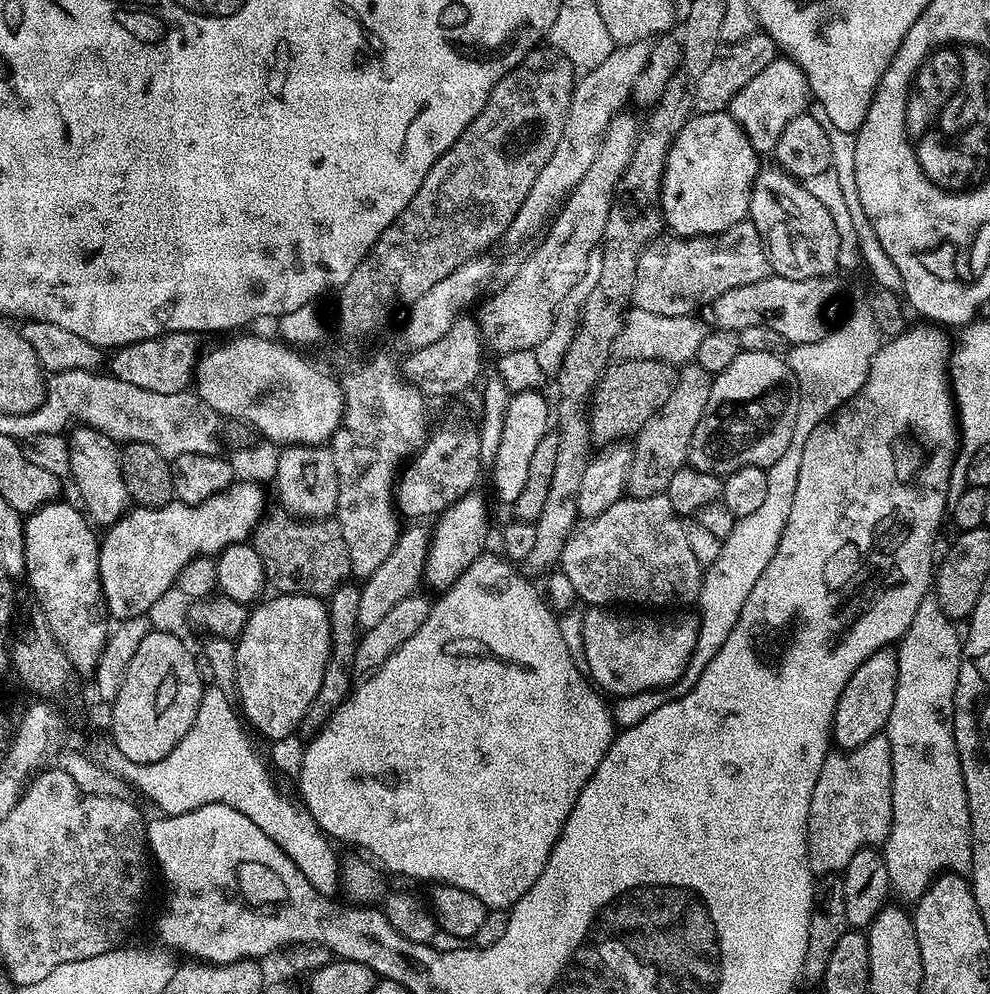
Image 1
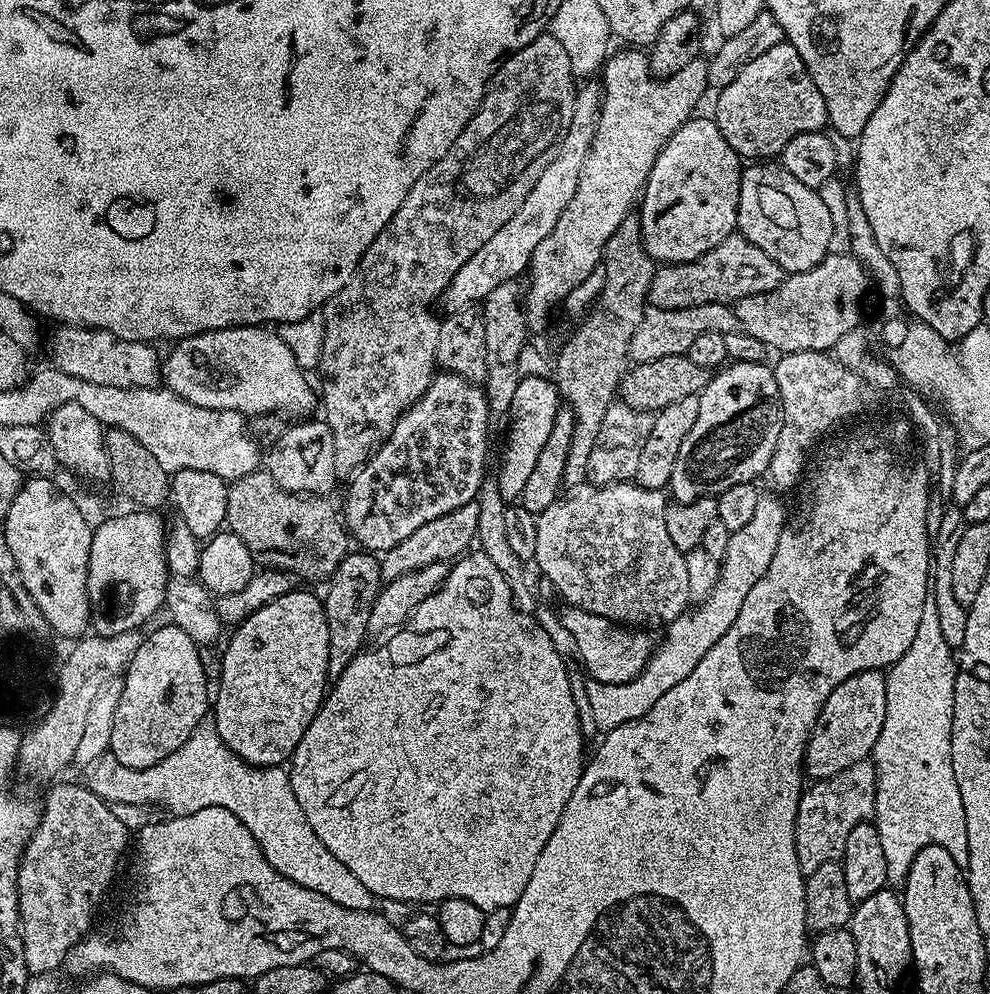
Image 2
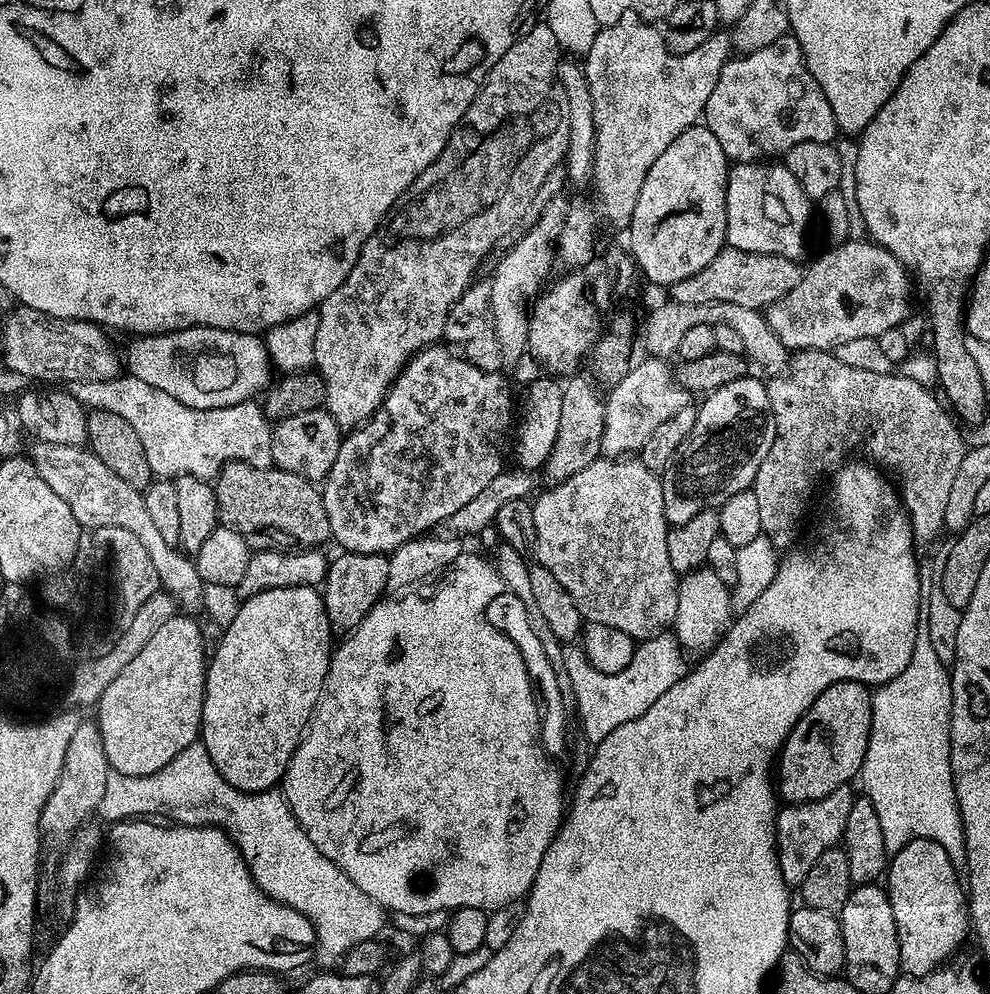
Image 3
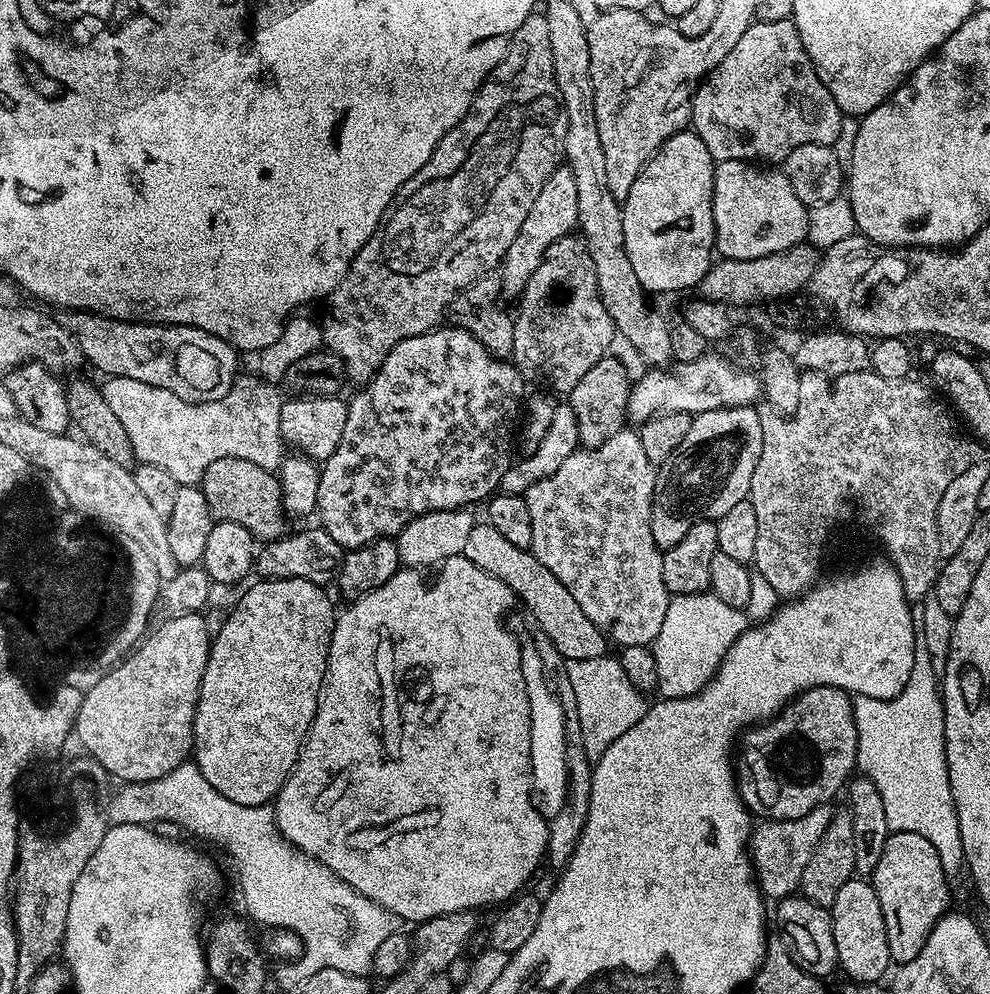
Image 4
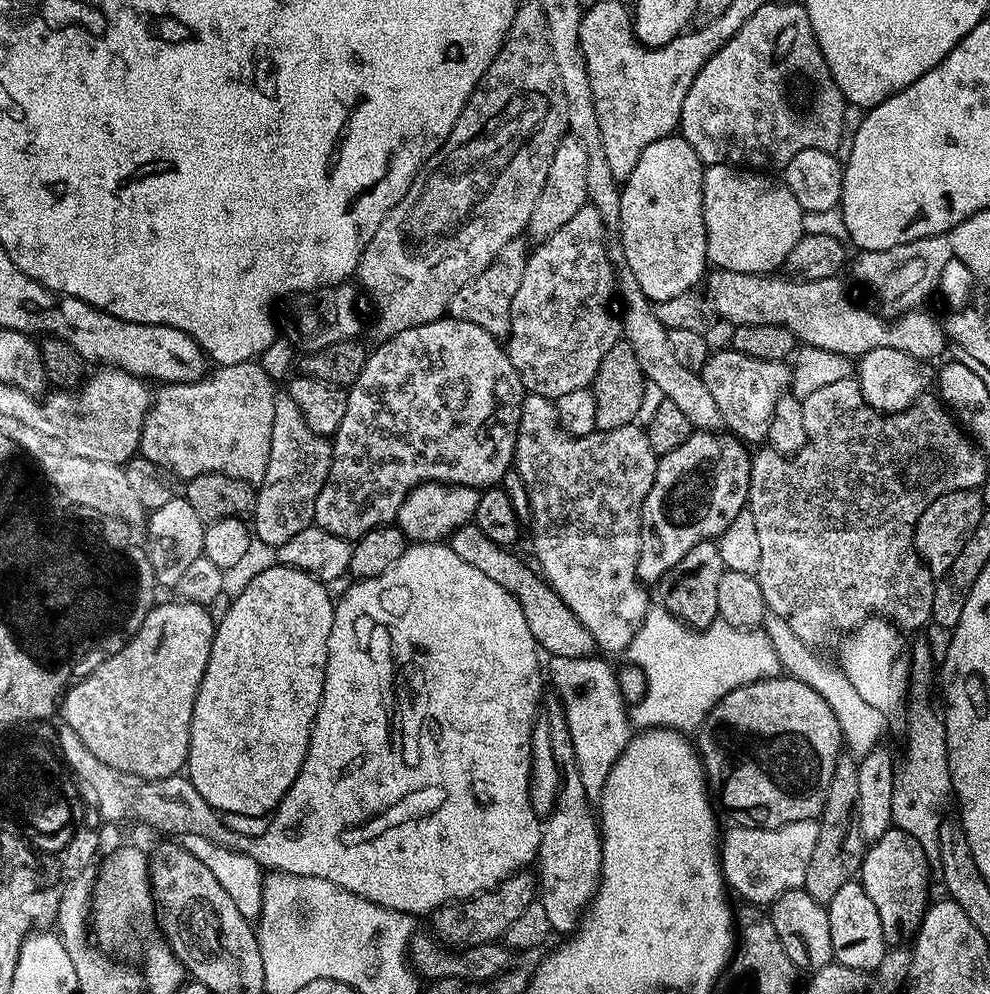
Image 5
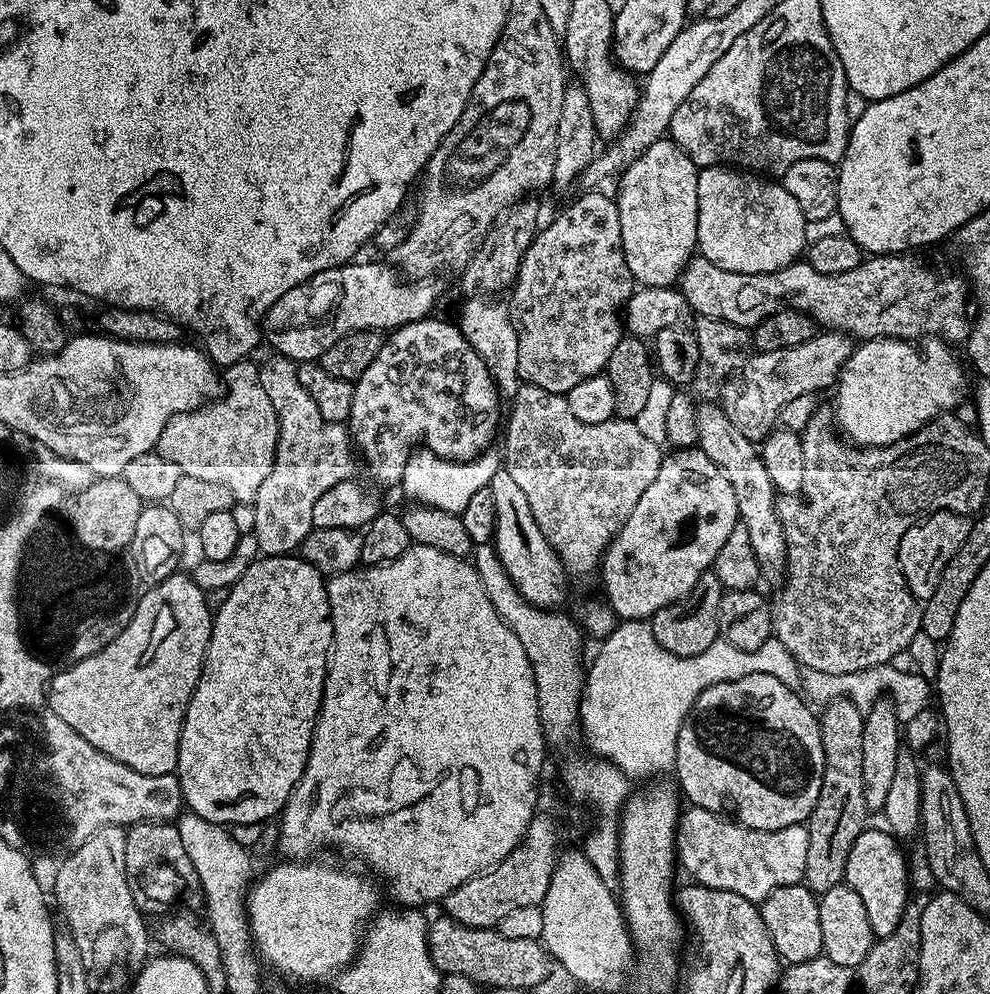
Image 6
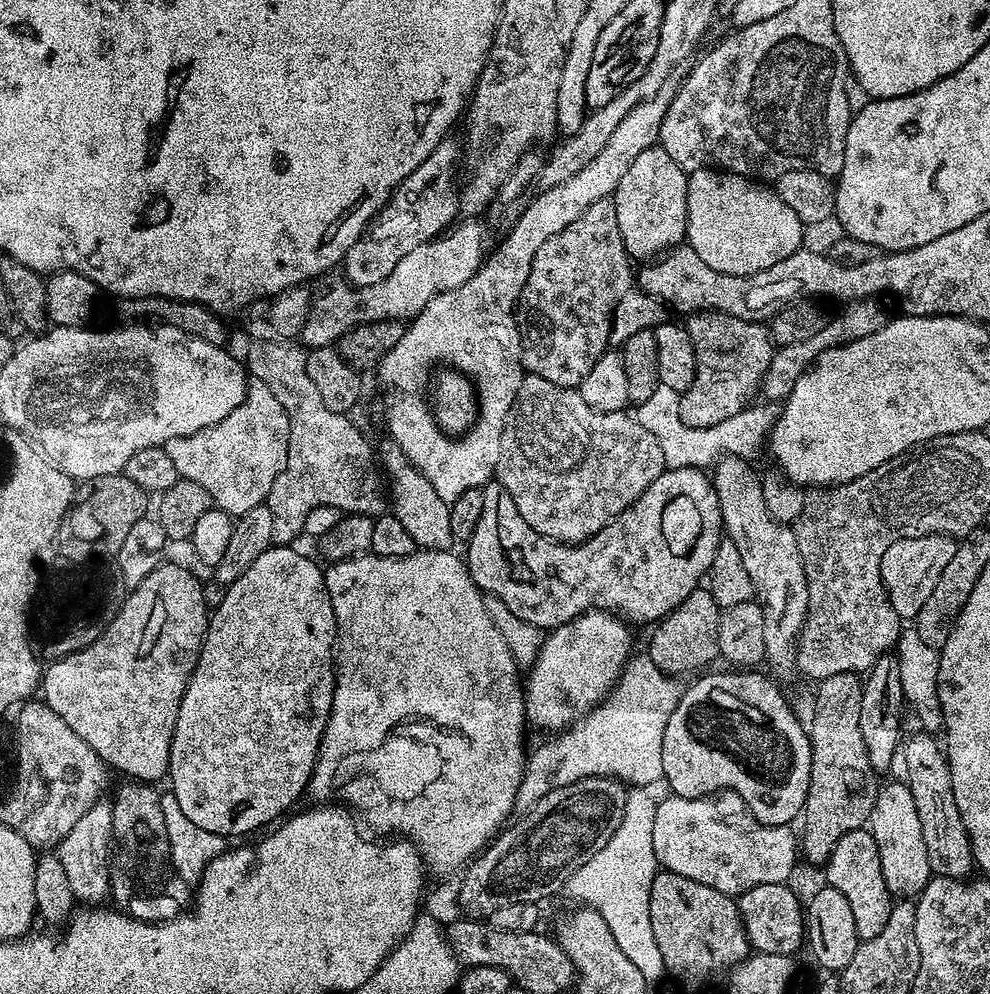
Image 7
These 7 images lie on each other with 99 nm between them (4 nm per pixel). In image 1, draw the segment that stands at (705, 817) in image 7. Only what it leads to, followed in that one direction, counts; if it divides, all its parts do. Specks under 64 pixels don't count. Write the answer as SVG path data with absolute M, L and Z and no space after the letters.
M881 734L847 750L832 750L822 762L808 815L808 865L817 877L843 873L858 850L883 845L892 825L892 755L887 735Z

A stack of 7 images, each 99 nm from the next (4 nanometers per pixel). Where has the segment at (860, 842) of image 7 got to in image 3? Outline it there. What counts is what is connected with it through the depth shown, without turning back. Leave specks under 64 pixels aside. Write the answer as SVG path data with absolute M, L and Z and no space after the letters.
M914 838L910 842L906 842L906 846L902 846L902 850L891 853L888 866L886 869L886 891L890 898L890 906L894 909L894 926L898 926L898 950L900 951L900 971L909 976L925 976L930 974L936 968L941 967L956 951L960 948L960 943L967 936L970 936L970 917L968 914L968 898L966 895L965 885L962 883L961 873L950 862L950 854L946 854L946 850L942 850L942 846L938 846L938 842L934 842L930 838Z

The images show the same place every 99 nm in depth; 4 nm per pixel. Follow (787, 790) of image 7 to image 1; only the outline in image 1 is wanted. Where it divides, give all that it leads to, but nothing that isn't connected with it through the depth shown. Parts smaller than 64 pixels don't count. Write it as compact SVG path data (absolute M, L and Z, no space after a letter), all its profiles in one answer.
M889 646L870 654L842 690L832 719L832 740L840 750L857 748L862 742L881 735L887 729L890 710L894 710L894 690L898 690L898 658L896 648Z

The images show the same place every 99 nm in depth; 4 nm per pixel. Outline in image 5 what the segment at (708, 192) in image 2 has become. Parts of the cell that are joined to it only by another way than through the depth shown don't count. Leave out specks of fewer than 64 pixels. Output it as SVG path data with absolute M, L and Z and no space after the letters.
M673 134L663 136L642 150L638 166L630 170L628 179L623 181L620 190L620 222L618 242L624 248L624 263L630 266L642 294L653 302L666 298L675 298L677 294L686 294L703 281L708 264L708 243L704 225L704 203L702 202L702 182L705 165L694 154L694 146L686 142L683 136Z

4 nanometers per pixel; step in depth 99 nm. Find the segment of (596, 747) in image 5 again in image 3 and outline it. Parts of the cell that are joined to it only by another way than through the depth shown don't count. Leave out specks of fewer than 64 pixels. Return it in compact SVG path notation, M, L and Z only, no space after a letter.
M665 630L635 645L632 661L626 670L618 670L618 674L602 674L602 670L594 670L592 663L584 656L583 647L564 646L563 661L574 688L574 698L577 699L580 728L589 745L600 744L602 738L606 738L610 730L618 730L622 722L634 722L634 718L646 714L646 710L650 710L650 706L654 706L654 702L658 702L658 698L662 698L662 694L666 694L674 682L681 680L686 663L680 655L680 641L671 631Z

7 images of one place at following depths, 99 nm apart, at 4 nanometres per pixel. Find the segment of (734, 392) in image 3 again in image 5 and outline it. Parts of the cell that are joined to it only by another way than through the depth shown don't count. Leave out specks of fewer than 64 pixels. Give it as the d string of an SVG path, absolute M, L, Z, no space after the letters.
M712 430L693 431L692 435L686 438L686 442L682 442L682 446L678 446L678 450L670 450L666 455L659 457L656 465L656 477L650 486L650 494L646 494L644 505L640 511L640 561L636 567L636 574L645 585L652 586L659 582L666 574L666 570L670 570L678 562L682 562L683 556L690 551L690 546L694 546L703 540L716 540L719 538L726 530L726 526L730 526L730 522L734 522L734 518L738 518L738 514L745 511L748 502L748 487L750 486L750 470L752 469L750 452L744 449L747 447L735 435L720 435L724 434L717 434Z

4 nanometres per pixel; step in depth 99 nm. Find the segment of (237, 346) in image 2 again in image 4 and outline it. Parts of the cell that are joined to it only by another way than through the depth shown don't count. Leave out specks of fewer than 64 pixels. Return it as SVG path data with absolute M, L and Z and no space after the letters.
M72 310L65 316L68 317L63 317L62 323L80 348L81 357L104 372L105 377L138 378L138 382L146 382L146 386L162 386L162 390L170 390L178 394L178 398L195 404L222 398L236 381L237 349L214 334L206 334L206 330L181 324L135 324L129 320L111 320L108 316L99 316L97 312Z

